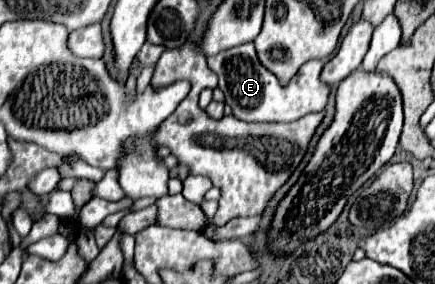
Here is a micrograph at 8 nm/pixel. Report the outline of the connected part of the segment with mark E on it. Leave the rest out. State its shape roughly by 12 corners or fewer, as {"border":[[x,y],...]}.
{"border":[[252,42],[208,58],[238,120],[322,112],[320,60],[282,86]]}

